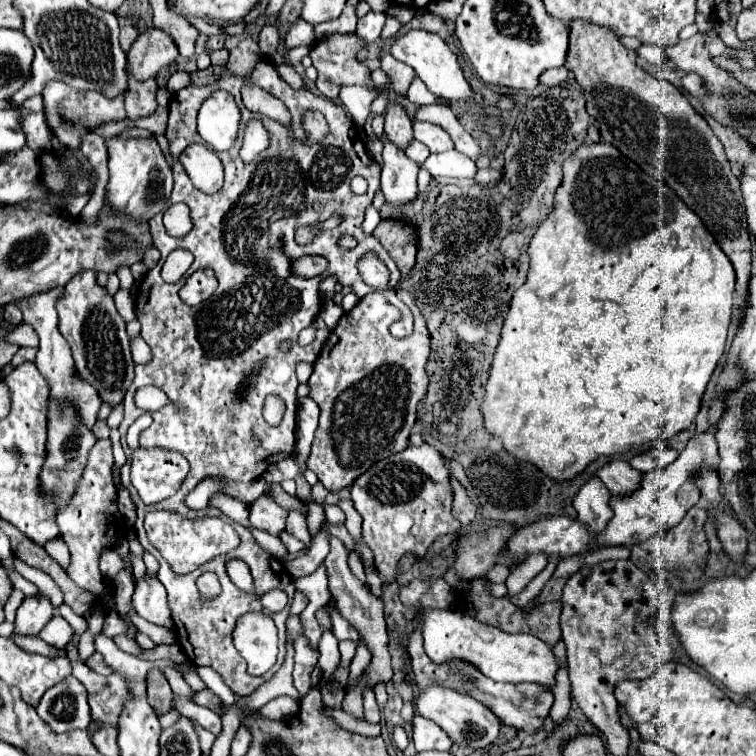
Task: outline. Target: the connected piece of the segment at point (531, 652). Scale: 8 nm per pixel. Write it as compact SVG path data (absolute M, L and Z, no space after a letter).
M426 609L420 617L422 639L426 655L442 665L448 661L466 661L474 665L480 673L494 681L506 683L538 683L554 685L556 679L556 659L552 649L534 635L510 635L498 627L476 621L468 611L460 609Z

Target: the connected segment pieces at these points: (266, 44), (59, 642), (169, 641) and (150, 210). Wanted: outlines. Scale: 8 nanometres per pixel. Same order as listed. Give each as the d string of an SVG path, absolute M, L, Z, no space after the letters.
M264 25L264 29L260 31L258 35L260 39L260 49L264 55L272 55L276 49L278 49L278 43L280 43L280 33L278 33L278 27L274 25Z
M56 615L56 617L52 617L52 619L48 621L48 625L40 631L40 639L46 641L48 645L52 645L52 647L64 649L64 647L66 647L66 641L70 641L72 633L74 633L74 629L72 629L60 615Z
M131 604L128 617L138 628L138 630L151 638L156 645L172 645L176 642L175 633L167 628L156 626L140 617Z
M122 135L108 139L108 169L110 181L106 187L106 201L114 211L122 211L138 221L148 221L158 211L166 209L172 189L172 171L154 139L126 139Z

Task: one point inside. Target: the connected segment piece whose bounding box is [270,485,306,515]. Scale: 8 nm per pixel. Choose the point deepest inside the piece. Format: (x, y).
(280, 495)

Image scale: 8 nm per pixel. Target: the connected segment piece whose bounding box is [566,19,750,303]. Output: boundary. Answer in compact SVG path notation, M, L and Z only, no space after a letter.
M590 21L570 23L570 53L566 67L576 75L576 81L584 89L586 109L600 123L600 135L606 143L618 147L628 159L638 163L648 175L664 177L666 185L678 193L678 197L704 221L706 229L714 235L722 251L728 255L736 269L736 293L746 303L746 289L750 279L750 233L746 225L744 199L740 191L740 179L732 173L732 167L724 155L724 147L712 133L700 113L694 111L690 101L668 81L658 81L636 65L636 51L626 49L620 43L616 31L594 25Z

